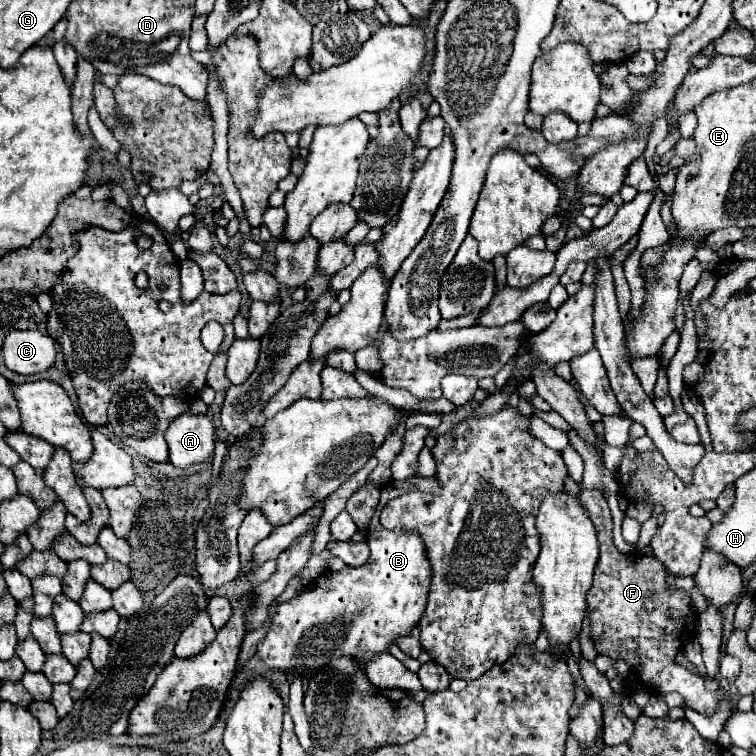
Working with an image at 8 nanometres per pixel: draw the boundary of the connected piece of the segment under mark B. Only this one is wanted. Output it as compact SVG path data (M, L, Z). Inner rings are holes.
M376 510L368 527L370 557L362 567L346 567L340 573L324 573L308 587L308 591L298 593L294 599L278 605L270 631L258 645L258 655L268 667L278 667L292 675L300 673L304 679L308 679L318 667L328 665L334 657L350 655L360 663L366 663L370 657L388 651L388 643L394 643L400 635L408 635L410 627L418 623L426 607L432 575L430 561L426 559L424 539L418 531L398 533L382 527L379 516Z

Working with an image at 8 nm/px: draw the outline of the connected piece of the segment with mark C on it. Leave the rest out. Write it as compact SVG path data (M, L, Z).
M12 331L10 337L4 339L2 355L4 355L6 367L10 367L22 375L34 375L34 373L46 371L48 367L54 365L56 345L54 345L54 339L50 335L42 335L40 331Z

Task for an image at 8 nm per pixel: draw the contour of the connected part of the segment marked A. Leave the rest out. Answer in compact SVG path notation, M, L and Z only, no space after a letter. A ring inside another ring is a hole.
M182 413L166 431L170 463L180 469L204 463L214 453L214 425L206 415Z

